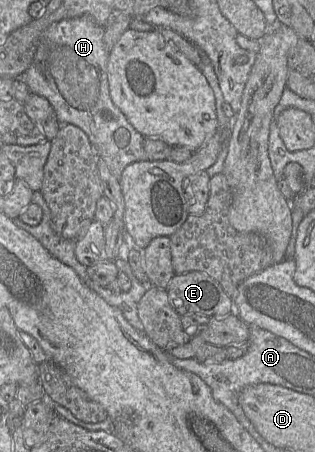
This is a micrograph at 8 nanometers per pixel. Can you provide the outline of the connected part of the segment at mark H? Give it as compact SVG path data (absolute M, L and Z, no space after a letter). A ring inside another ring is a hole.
M90 16L63 19L53 23L41 35L30 66L17 79L26 83L30 93L43 96L50 102L61 124L73 124L82 129L97 155L120 180L127 165L137 161L147 161L148 157L144 150L145 136L130 124L111 99L107 77L109 52L105 48L104 33L105 27L97 25Z

